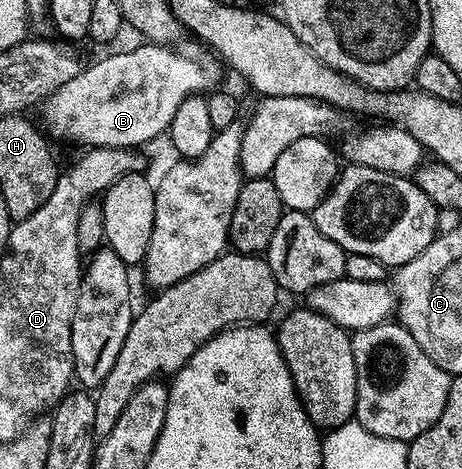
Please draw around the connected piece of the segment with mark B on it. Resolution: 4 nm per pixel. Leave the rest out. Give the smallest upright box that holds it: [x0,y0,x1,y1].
[44,42,221,149]

